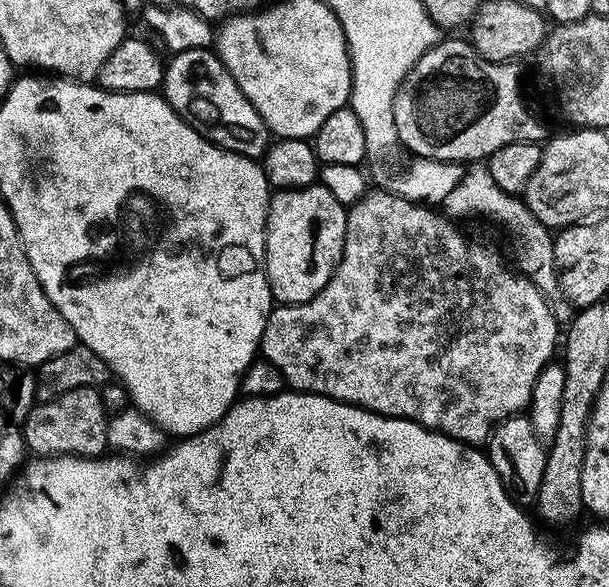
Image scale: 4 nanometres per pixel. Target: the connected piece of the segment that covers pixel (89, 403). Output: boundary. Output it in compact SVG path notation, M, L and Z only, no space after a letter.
M81 387L72 389L72 393L64 393L47 403L38 403L30 410L28 417L21 420L20 430L22 442L27 452L38 457L48 455L88 455L98 457L107 450L107 424L108 412L102 403L102 393L96 387Z

